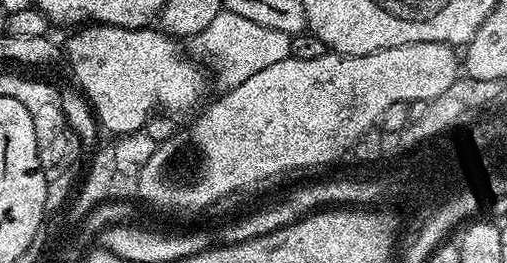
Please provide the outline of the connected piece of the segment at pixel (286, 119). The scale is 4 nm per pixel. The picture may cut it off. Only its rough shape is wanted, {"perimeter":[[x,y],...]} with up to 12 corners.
{"perimeter":[[458,49],[288,58],[194,122],[209,188],[346,155]]}

